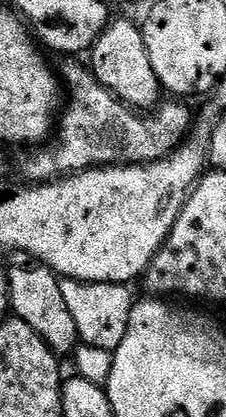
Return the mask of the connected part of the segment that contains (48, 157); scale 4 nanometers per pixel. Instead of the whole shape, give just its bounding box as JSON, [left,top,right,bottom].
[21,59,195,183]

